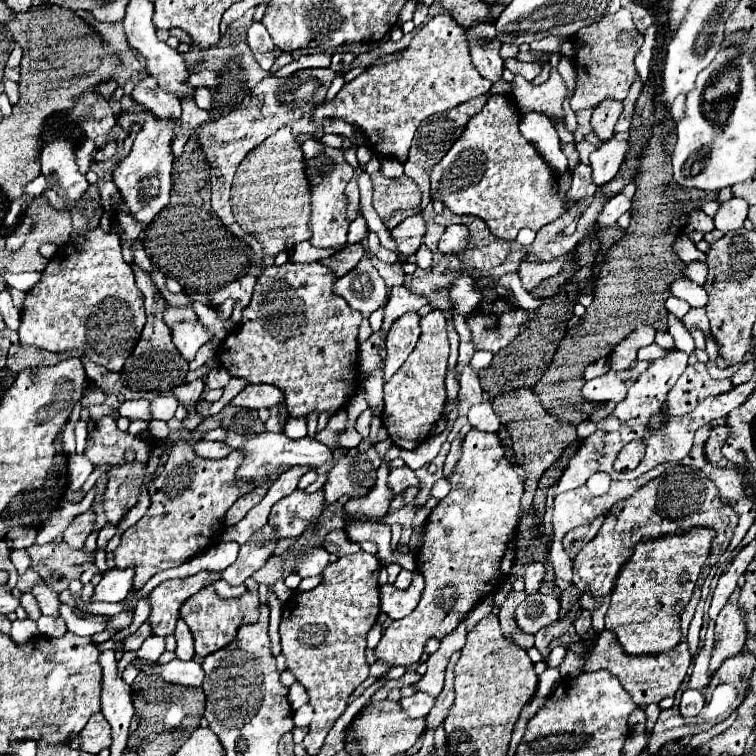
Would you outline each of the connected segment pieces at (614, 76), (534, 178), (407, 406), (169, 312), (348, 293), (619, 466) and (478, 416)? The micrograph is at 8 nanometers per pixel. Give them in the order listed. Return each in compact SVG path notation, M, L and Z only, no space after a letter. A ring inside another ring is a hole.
M619 10L615 14L605 16L601 22L591 24L587 28L581 28L573 38L575 48L575 92L571 96L571 108L583 110L583 108L595 108L601 100L623 100L629 92L629 86L637 78L637 70L633 64L635 54L639 52L643 44L643 34L637 32L631 12Z
M493 94L487 98L485 108L469 118L459 140L431 170L431 200L439 200L453 214L469 214L481 218L493 236L501 240L515 240L521 228L539 230L567 212L565 200L557 196L557 178L545 160L537 154L535 146L519 132L519 108L511 96Z
M431 310L421 318L421 336L417 340L415 350L403 362L403 366L393 374L393 378L385 384L385 410L383 410L383 426L389 432L389 438L395 446L413 450L427 436L431 426L439 420L445 402L445 368L449 356L449 340L445 328L445 316L441 310Z
M167 304L167 310L165 310L165 324L167 326L179 324L179 322L197 322L197 320L199 318L193 308L175 308L175 306Z
M367 237L361 244L364 248L363 258L351 272L335 280L333 290L337 292L337 296L345 298L353 310L369 316L373 310L387 304L389 288L385 286L385 280L379 276L377 268L371 264Z
M631 442L629 446L625 446L617 458L615 458L615 470L619 472L629 472L633 468L639 466L641 458L645 454L645 444L643 442Z
M481 402L469 408L469 424L481 432L497 432L499 430L499 418L491 410L491 402Z

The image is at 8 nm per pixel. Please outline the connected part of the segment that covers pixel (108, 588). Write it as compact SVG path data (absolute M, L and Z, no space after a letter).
M113 568L107 574L103 574L103 580L95 586L95 592L91 596L93 602L121 602L127 598L131 592L131 582L133 582L133 568Z

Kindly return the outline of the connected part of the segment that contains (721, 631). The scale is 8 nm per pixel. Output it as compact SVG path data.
M727 602L715 620L715 648L709 664L711 676L725 660L729 660L729 656L737 656L737 652L741 652L745 644L745 632L745 620L737 602Z

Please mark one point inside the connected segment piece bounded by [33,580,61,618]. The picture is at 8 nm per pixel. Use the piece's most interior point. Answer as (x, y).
(47, 599)

